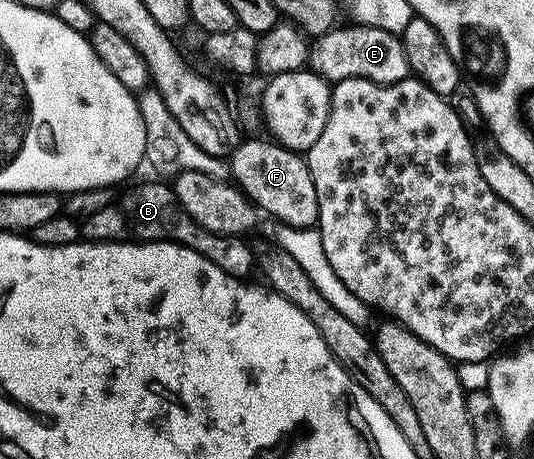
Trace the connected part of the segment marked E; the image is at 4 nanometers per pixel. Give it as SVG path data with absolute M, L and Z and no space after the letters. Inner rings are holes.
M352 24L349 27L333 27L311 43L309 69L332 84L344 79L362 78L384 85L400 82L409 75L404 44L399 35L373 26Z

